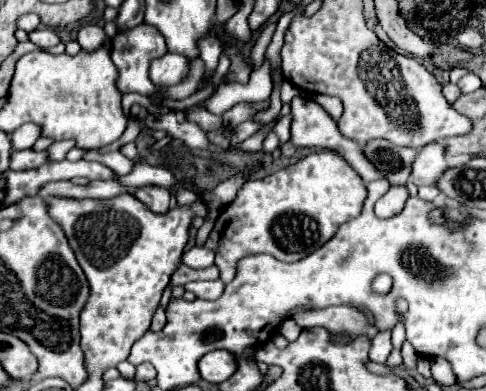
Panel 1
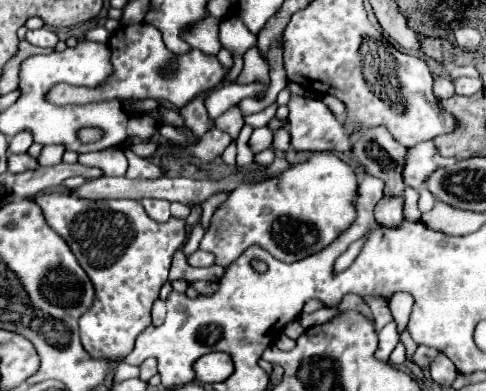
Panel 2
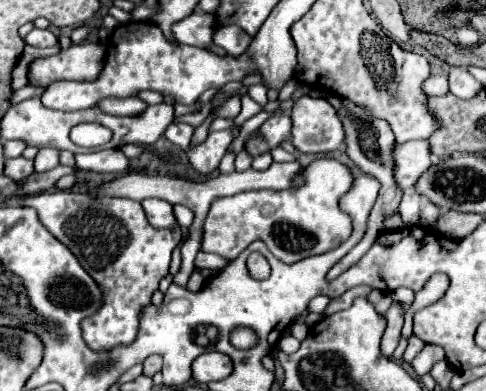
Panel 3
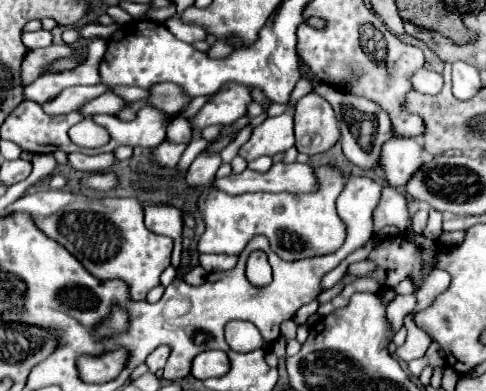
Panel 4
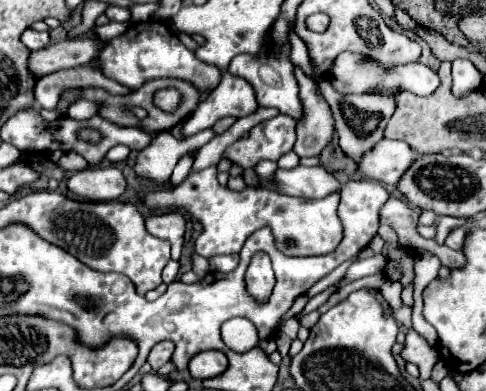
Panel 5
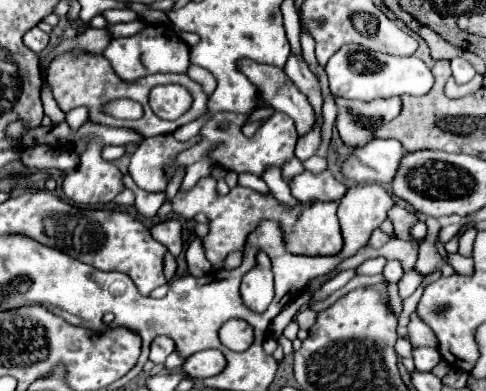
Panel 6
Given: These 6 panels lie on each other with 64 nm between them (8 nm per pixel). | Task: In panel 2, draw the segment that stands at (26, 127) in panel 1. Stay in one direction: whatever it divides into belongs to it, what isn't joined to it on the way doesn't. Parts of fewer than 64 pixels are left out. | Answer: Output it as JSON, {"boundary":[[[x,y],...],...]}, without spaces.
{"boundary":[[[22,130],[22,132],[18,132],[14,138],[10,138],[10,152],[14,152],[14,154],[20,154],[20,152],[26,152],[30,146],[32,146],[32,132],[28,132],[28,130]]]}

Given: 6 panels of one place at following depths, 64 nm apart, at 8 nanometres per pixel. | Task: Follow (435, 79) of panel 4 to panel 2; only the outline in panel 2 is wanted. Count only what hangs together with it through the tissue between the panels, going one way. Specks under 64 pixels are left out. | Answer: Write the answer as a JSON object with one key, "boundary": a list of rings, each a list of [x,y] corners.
{"boundary":[[[438,78],[434,88],[436,88],[436,96],[440,96],[440,98],[452,98],[456,94],[452,80],[446,80],[446,78]]]}

